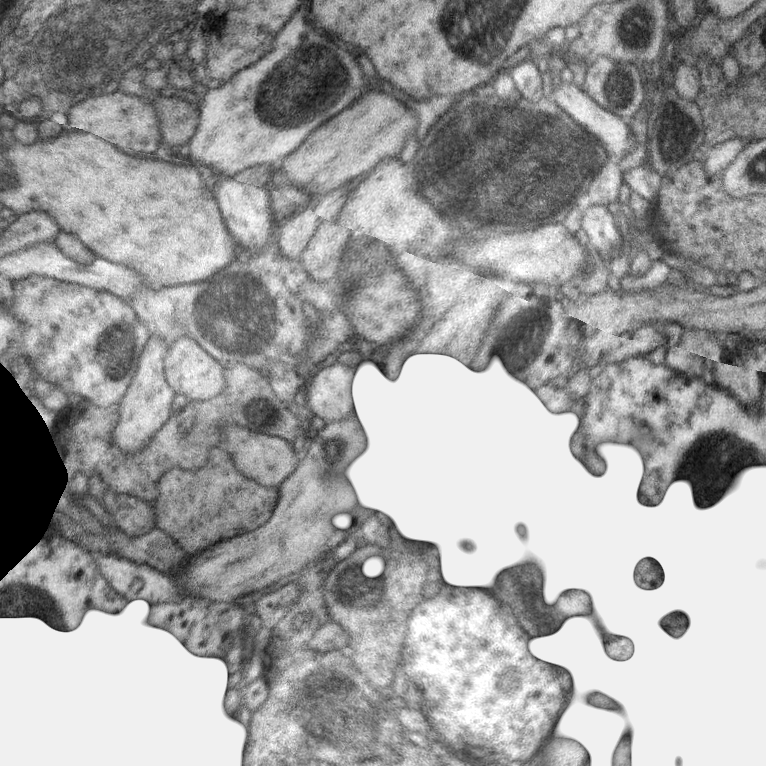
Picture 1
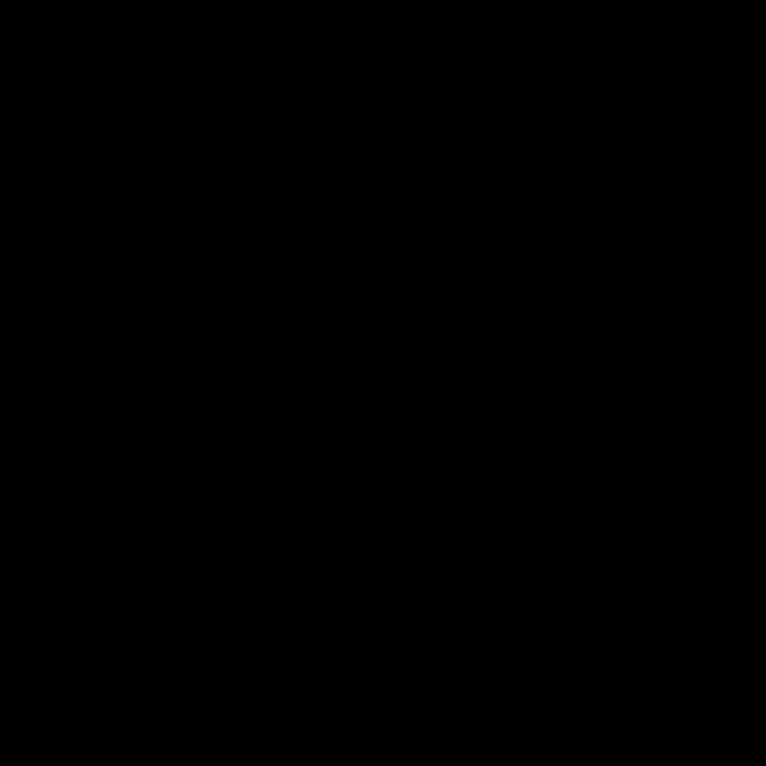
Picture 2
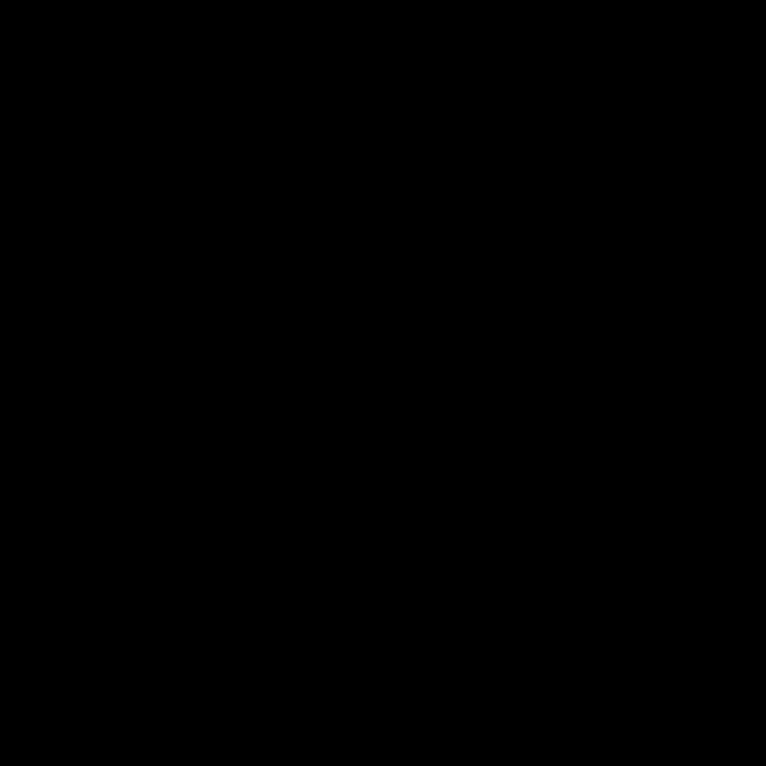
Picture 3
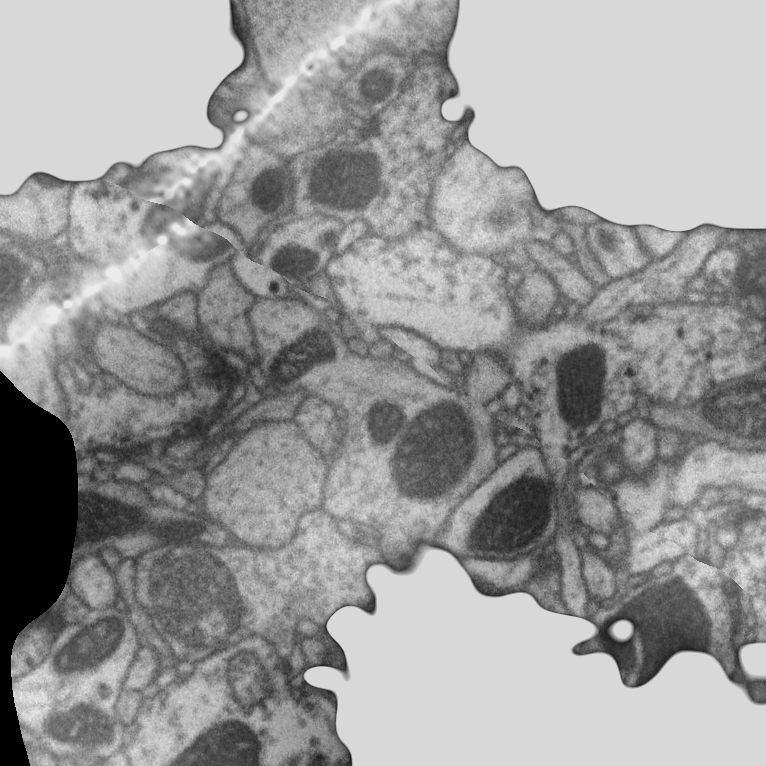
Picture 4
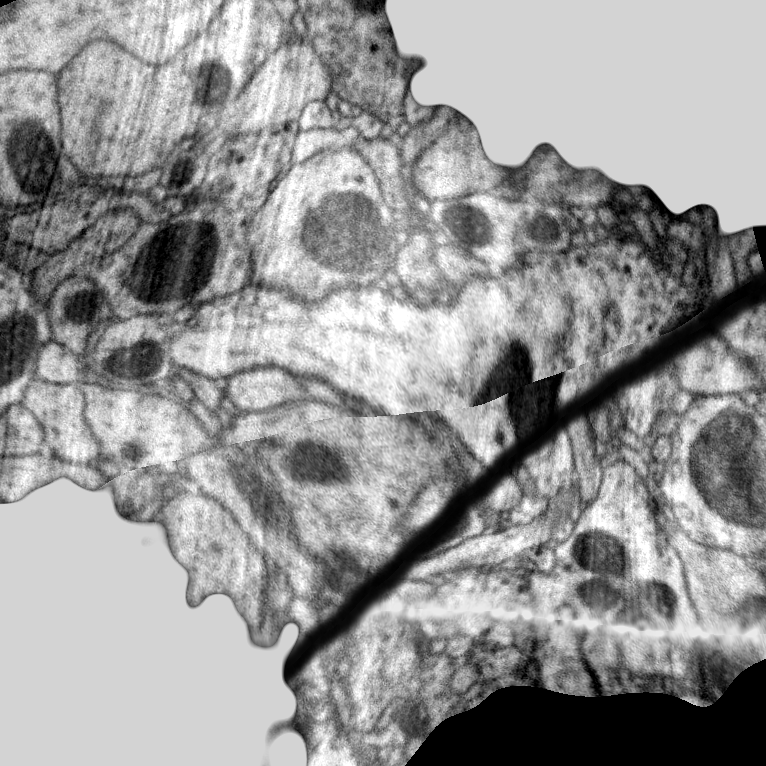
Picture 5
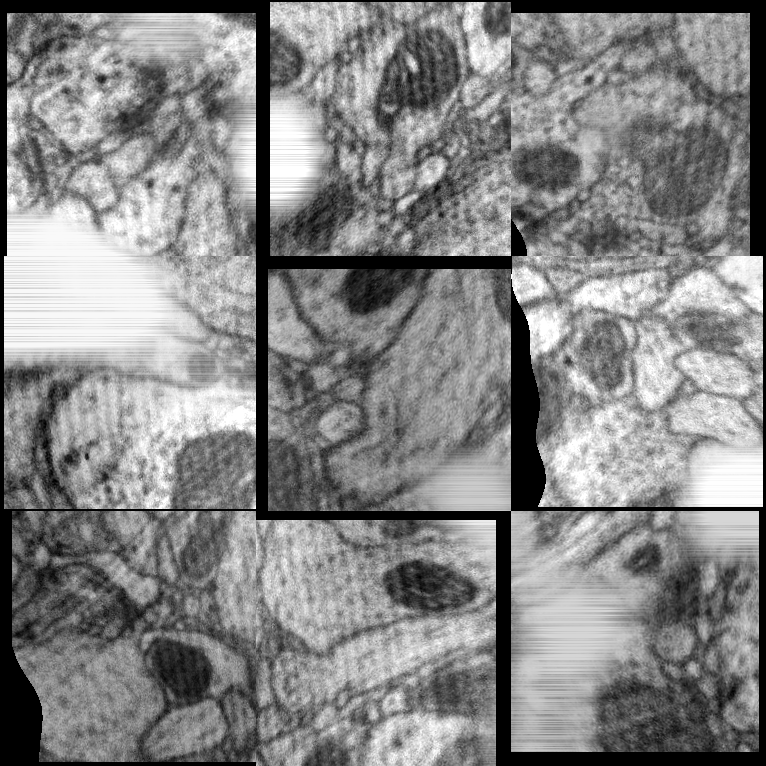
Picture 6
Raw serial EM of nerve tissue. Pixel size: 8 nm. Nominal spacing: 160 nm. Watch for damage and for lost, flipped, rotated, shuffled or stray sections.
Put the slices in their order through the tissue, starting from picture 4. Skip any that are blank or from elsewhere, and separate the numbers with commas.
4, 5, 6, 1

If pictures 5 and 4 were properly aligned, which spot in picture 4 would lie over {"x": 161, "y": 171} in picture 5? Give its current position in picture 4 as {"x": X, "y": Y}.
{"x": 346, "y": 81}

